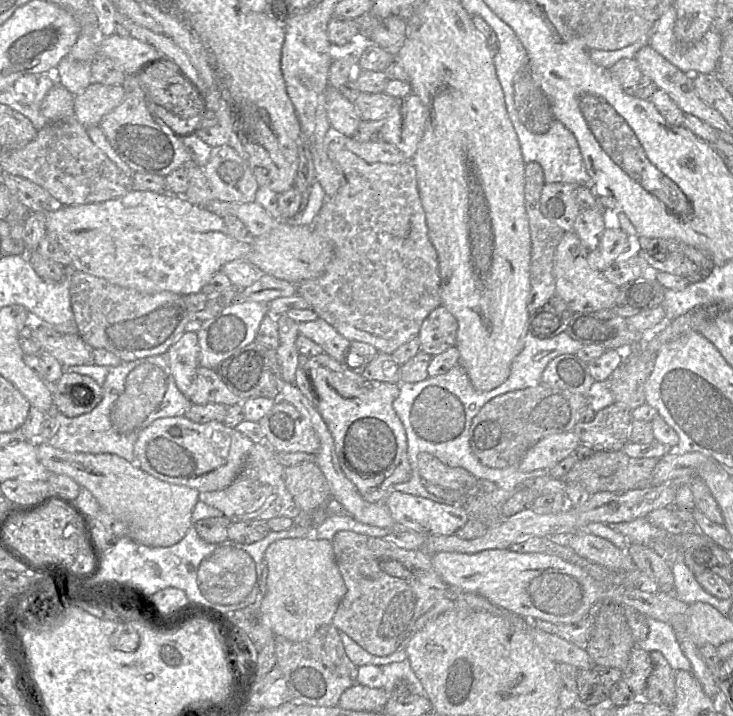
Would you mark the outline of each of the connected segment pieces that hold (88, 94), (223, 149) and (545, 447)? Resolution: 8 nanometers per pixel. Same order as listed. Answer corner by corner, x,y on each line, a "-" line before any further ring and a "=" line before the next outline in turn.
90,84
75,96
74,116
85,128
99,126
102,118
126,95
125,85
=
228,144
211,148
203,171
212,186
215,200
250,203
259,187
248,164
=
573,431
548,435
527,450
517,464
518,469
522,472
549,470
573,454
580,443
580,439

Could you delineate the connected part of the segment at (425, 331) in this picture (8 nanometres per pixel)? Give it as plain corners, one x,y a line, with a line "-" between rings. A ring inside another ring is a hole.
439,305
422,322
417,335
420,350
435,356
455,346
457,328
456,318
444,306

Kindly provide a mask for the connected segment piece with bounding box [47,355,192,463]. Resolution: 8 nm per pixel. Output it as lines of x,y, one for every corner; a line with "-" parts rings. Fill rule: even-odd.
166,355
121,362
120,365
110,369
102,385
102,401
91,412
69,418
54,411
58,431
47,443
69,453
114,454
135,463
134,445
139,433
159,418
184,416
191,405
189,398
176,386

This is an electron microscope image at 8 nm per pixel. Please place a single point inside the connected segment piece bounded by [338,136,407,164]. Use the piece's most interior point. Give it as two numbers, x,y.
377,150

